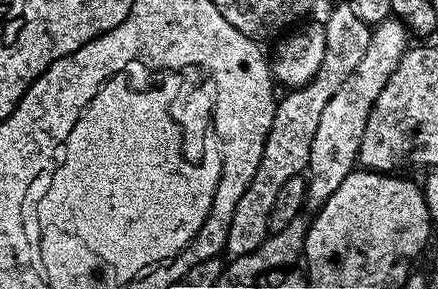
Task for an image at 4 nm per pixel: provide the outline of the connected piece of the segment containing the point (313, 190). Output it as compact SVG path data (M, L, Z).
M400 19L378 21L372 26L372 30L371 43L367 47L367 52L363 54L359 67L355 67L355 71L347 75L347 83L343 83L343 87L339 87L339 91L331 95L331 103L327 103L322 117L319 118L319 128L315 131L315 139L311 139L311 159L307 170L307 197L310 202L326 201L335 191L335 187L339 187L339 183L343 183L343 179L347 179L347 175L353 172L361 156L361 140L363 131L367 131L367 119L371 115L371 107L375 99L379 99L379 91L383 91L395 67L399 67L405 50L410 48L411 33Z

